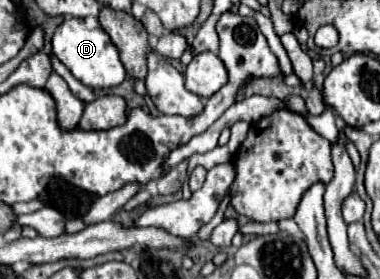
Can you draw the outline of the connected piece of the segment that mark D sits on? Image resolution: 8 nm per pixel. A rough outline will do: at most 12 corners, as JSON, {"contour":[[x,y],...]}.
{"contour":[[65,17],[51,51],[93,91],[127,77],[109,35]]}

